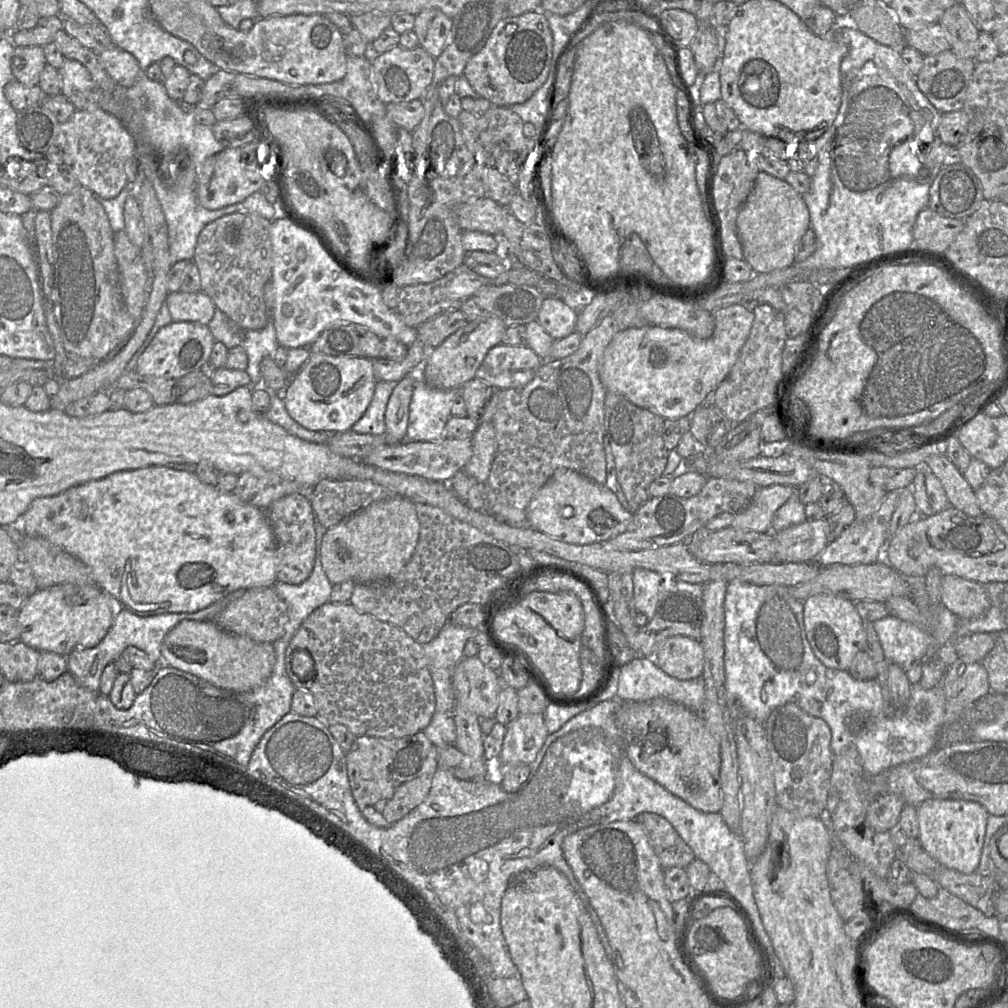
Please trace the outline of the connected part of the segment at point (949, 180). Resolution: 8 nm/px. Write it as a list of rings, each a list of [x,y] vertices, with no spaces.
[[[963,163],[943,166],[934,179],[928,206],[952,219],[966,219],[984,200],[982,185],[973,171]]]

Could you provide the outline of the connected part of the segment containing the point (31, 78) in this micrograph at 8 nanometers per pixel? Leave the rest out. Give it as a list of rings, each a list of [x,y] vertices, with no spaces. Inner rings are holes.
[[[17,46],[15,47],[11,69],[14,79],[32,87],[39,83],[41,72],[47,64],[43,47],[41,46]]]

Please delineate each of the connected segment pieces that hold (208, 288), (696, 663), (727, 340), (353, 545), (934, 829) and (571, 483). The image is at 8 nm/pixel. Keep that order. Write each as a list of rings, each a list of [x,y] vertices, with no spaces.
[[[233,213],[206,225],[198,236],[193,262],[200,273],[201,291],[243,331],[261,330],[269,321],[264,287],[272,274],[270,225],[270,220],[257,214]]]
[[[677,635],[662,643],[654,661],[667,675],[678,680],[690,680],[702,675],[704,652],[698,640]]]
[[[732,304],[713,313],[714,331],[707,339],[697,339],[673,327],[646,325],[618,331],[604,351],[599,374],[605,389],[624,396],[634,405],[648,409],[663,419],[679,420],[691,414],[716,390],[727,377],[746,342],[754,313],[741,304]]]
[[[400,495],[376,501],[325,532],[320,549],[323,570],[332,584],[345,580],[367,583],[389,579],[411,558],[419,538],[415,503]]]
[[[927,799],[917,808],[921,847],[940,865],[964,874],[977,871],[989,813],[981,804],[963,799]]]
[[[558,468],[535,493],[526,508],[530,527],[554,539],[576,545],[606,542],[624,533],[633,522],[633,513],[624,509],[616,495],[584,475]]]

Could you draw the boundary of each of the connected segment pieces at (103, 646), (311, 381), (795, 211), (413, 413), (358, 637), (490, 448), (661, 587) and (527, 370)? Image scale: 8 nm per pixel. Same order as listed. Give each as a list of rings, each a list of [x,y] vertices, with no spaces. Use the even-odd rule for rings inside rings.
[[[239,588],[238,591],[230,592],[216,602],[210,604],[206,608],[195,612],[172,612],[162,613],[152,616],[138,616],[130,610],[121,607],[117,603],[117,609],[115,611],[115,617],[113,623],[109,628],[104,638],[94,647],[90,648],[78,648],[72,650],[67,656],[67,671],[70,672],[73,677],[82,686],[100,692],[100,677],[101,674],[110,662],[114,662],[116,658],[121,656],[123,651],[128,646],[135,646],[145,651],[148,656],[154,660],[157,665],[162,662],[161,645],[165,635],[180,621],[182,620],[198,620],[200,616],[206,615],[210,612],[222,609],[228,602],[233,599],[240,598],[244,593],[245,588]]]
[[[311,354],[308,361],[289,380],[284,404],[291,418],[308,430],[346,432],[367,410],[375,386],[373,360],[357,356]]]
[[[760,171],[737,217],[743,258],[754,273],[766,273],[793,265],[797,244],[810,227],[811,217],[803,197],[786,180]]]
[[[416,378],[409,405],[409,419],[405,441],[439,442],[451,416],[451,405],[460,394],[458,389],[439,389]]]
[[[328,601],[308,615],[288,644],[285,668],[295,688],[313,696],[318,711],[316,717],[320,717],[327,726],[343,724],[355,736],[410,736],[423,731],[434,714],[434,686],[422,645],[398,627],[359,612],[350,602]],[[298,649],[305,649],[311,654],[315,664],[313,679],[302,680],[292,671],[292,654]]]
[[[490,421],[478,425],[471,436],[471,442],[472,456],[462,470],[479,483],[485,484],[497,450],[493,422]]]
[[[637,568],[633,572],[634,607],[637,612],[652,620],[656,606],[662,594],[683,591],[696,597],[702,597],[703,585],[678,580],[669,572],[659,573]]]
[[[500,343],[487,352],[475,376],[500,390],[520,388],[534,378],[542,363],[528,346]]]

